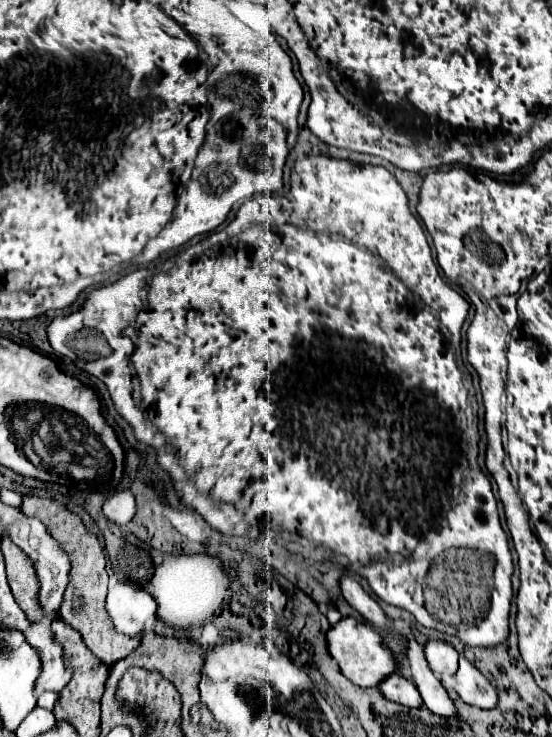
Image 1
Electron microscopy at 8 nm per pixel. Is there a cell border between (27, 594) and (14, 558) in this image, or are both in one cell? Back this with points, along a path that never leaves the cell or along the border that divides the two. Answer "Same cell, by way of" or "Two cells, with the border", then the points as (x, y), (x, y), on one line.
Same cell, by way of (23, 576)

